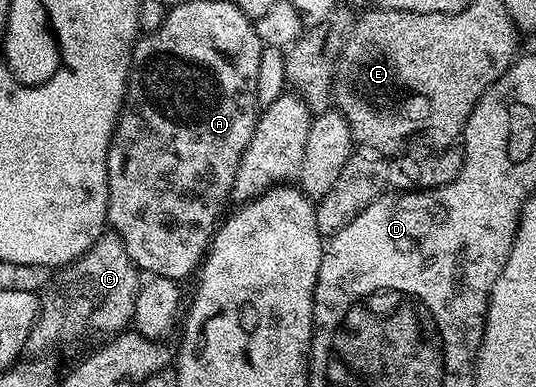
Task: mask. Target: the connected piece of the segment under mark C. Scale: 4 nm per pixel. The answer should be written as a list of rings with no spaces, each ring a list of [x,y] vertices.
[[[114,232],[101,234],[100,239],[92,245],[81,258],[75,258],[67,266],[61,266],[49,277],[48,285],[39,295],[40,313],[24,345],[25,351],[32,356],[52,352],[55,346],[63,342],[80,342],[91,334],[115,336],[129,329],[136,303],[136,293],[142,285],[141,271],[130,260],[120,237]]]

